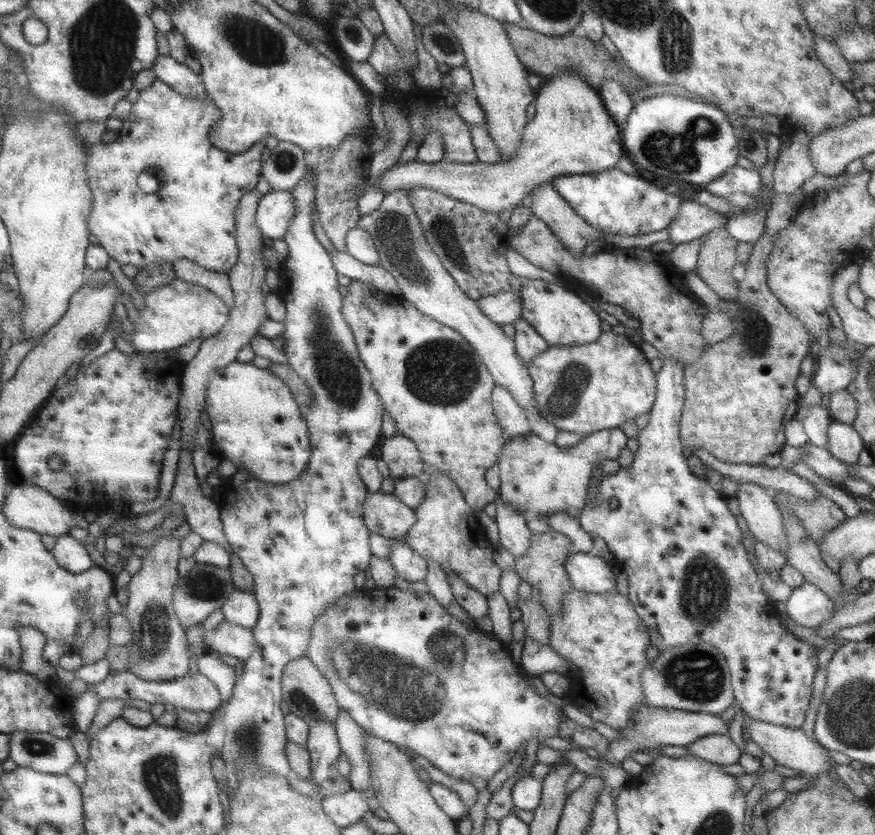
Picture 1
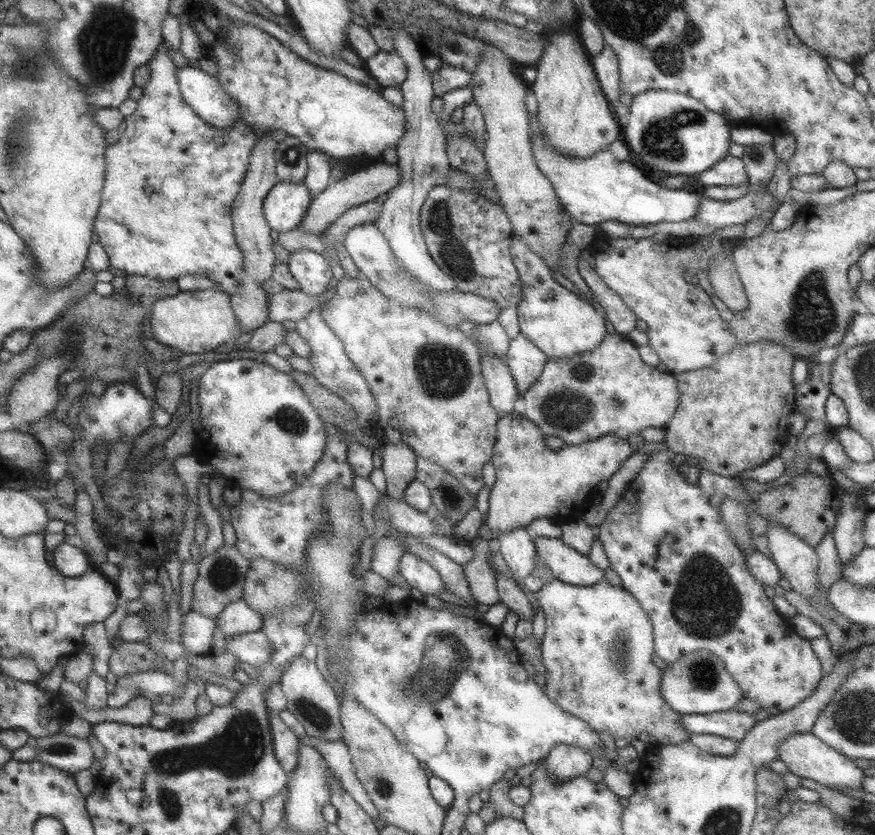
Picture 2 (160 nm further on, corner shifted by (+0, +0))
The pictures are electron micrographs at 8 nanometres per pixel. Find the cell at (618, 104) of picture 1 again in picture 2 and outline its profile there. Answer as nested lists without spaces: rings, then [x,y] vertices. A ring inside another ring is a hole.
[[[606,43],[602,52],[599,55],[595,55],[591,61],[594,65],[600,86],[613,108],[619,101],[620,96],[619,58],[616,51]]]

